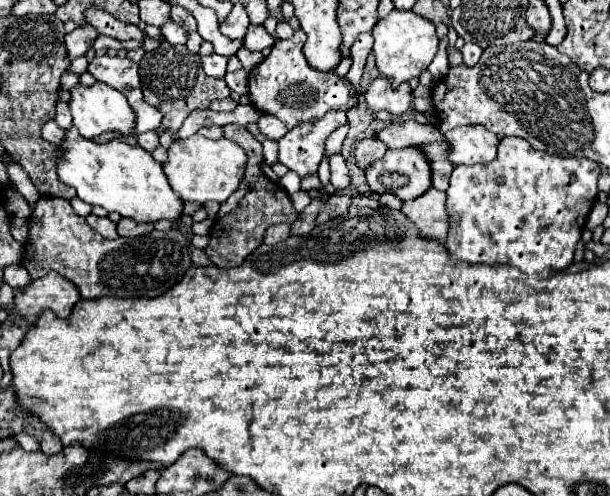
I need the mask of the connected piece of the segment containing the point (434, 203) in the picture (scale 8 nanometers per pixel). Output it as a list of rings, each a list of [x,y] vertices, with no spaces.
[[[429,189],[423,197],[413,201],[405,201],[401,205],[401,213],[415,223],[419,235],[423,239],[441,239],[447,237],[447,217],[445,217],[445,193],[437,189]]]

